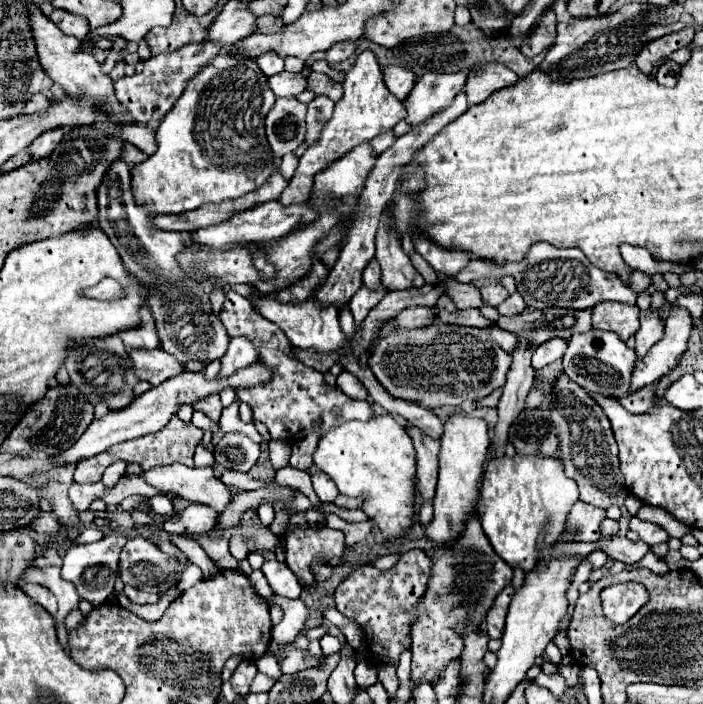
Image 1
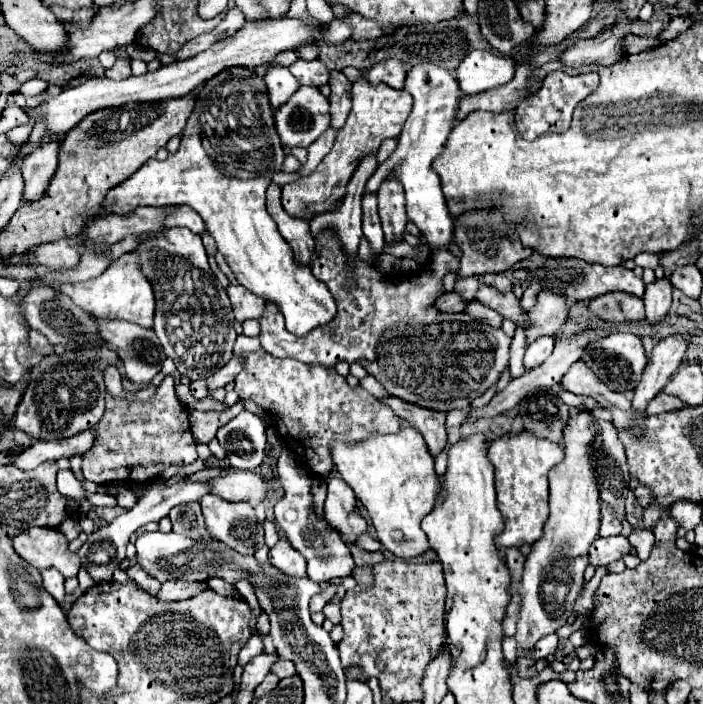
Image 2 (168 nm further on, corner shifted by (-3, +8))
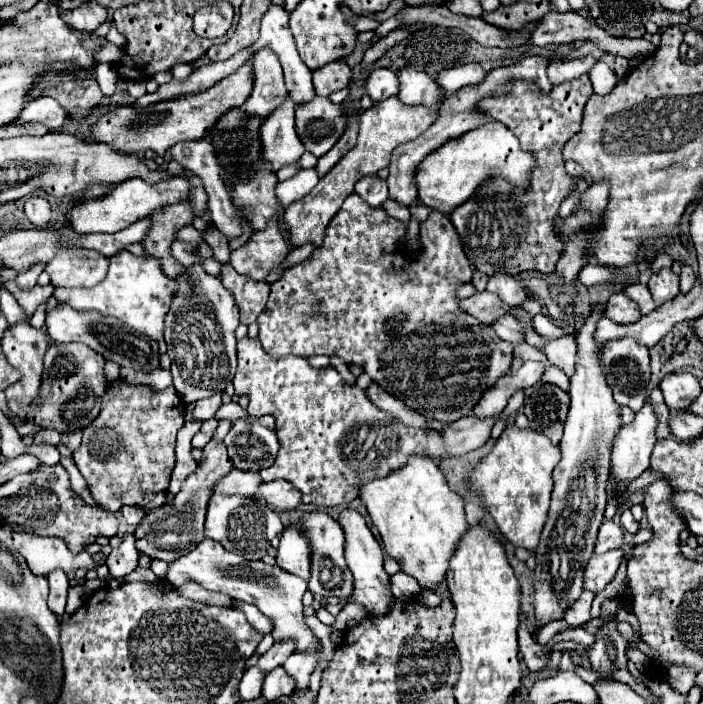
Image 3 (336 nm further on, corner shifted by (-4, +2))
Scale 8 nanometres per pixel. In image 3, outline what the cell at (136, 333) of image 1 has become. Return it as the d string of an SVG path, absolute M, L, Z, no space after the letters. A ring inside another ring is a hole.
M121 250L111 258L109 272L103 282L93 288L55 288L55 298L59 302L69 302L77 310L97 310L101 314L109 314L131 326L133 330L153 338L159 342L161 352L165 350L163 340L163 320L169 312L171 298L177 294L179 284L161 274L161 266L155 258L137 258L127 250Z

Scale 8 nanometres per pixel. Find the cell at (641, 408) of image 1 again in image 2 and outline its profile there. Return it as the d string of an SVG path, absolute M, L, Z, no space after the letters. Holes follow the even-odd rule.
M660 392L660 394L656 394L656 398L652 398L652 402L648 404L648 408L646 408L646 412L648 414L660 414L660 412L670 412L670 410L678 410L678 408L682 408L684 406L684 402L682 400L678 400L678 398L674 398L674 396L668 396L666 392Z

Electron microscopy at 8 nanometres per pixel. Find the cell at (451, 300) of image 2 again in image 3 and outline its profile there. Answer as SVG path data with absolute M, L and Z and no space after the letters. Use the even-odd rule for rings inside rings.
M479 292L471 298L461 300L461 308L467 314L475 316L485 326L491 326L495 320L499 320L509 312L509 306L497 294L491 294L491 292Z

